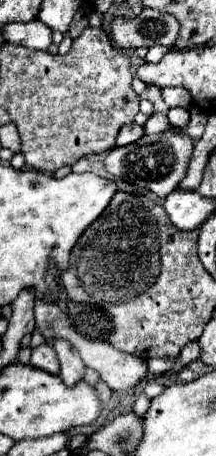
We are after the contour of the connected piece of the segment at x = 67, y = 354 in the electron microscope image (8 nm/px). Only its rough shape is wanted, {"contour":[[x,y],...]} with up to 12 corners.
{"contour":[[51,339],[63,383],[81,381],[77,349],[65,339]]}

